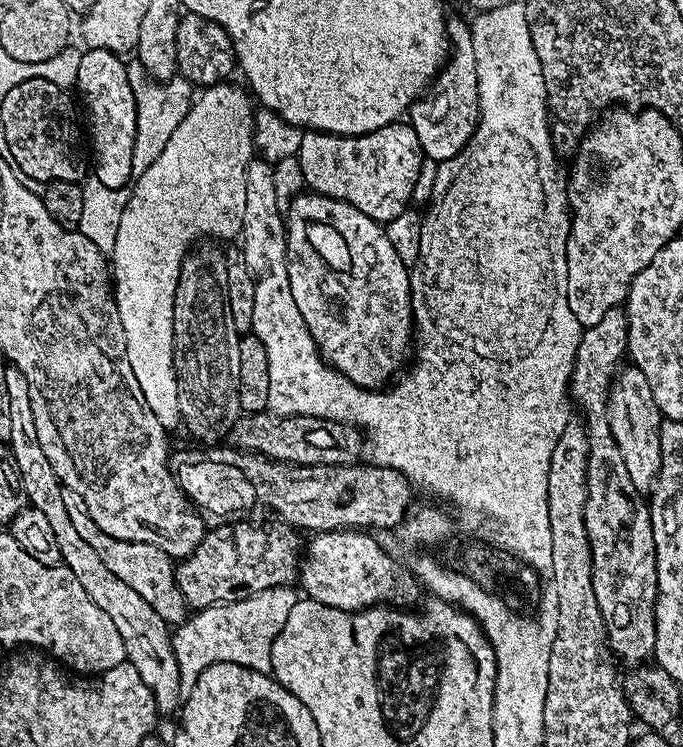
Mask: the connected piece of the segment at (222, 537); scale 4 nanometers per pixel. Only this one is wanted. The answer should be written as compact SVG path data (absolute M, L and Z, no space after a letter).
M228 522L217 524L220 524L217 528L205 531L200 545L183 557L176 568L176 581L189 609L208 610L221 602L243 600L253 592L297 583L302 567L302 540L300 544L297 533L287 523L276 522L273 528L255 528L252 524L236 524L231 528Z

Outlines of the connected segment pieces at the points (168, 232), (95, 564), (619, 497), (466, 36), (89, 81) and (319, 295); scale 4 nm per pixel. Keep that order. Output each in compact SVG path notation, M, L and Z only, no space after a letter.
M221 82L205 87L201 91L204 93L195 97L189 112L163 147L162 154L154 159L153 164L141 176L135 177L110 253L110 276L114 281L114 295L118 314L122 318L122 330L126 334L126 354L130 370L134 370L134 378L138 378L138 386L146 398L146 406L154 410L154 418L158 418L158 422L162 422L166 430L172 430L175 424L181 423L172 349L174 294L180 267L184 265L184 258L190 249L201 238L211 238L213 241L232 240L235 236L237 239L244 230L246 170L254 158L253 133L256 117L254 107L252 108L253 97L241 88L235 88L232 82Z
M9 366L6 370L6 390L10 394L10 438L8 444L12 449L12 463L15 464L20 476L20 485L27 496L27 503L42 510L58 538L63 567L70 569L74 578L82 582L82 590L94 598L96 605L114 622L118 634L122 637L122 646L127 663L130 663L142 674L146 686L150 686L150 694L154 694L157 713L175 713L182 704L182 689L178 662L172 649L172 632L170 625L155 613L154 608L138 594L138 590L130 590L122 578L114 578L110 574L106 562L90 550L90 542L85 542L74 530L68 513L69 501L64 501L60 479L54 474L46 454L42 454L42 442L38 442L38 430L34 430L34 410L30 410L28 383L17 368Z
M623 307L611 308L606 310L602 322L581 331L578 354L572 367L570 396L575 407L576 404L580 407L579 415L588 434L588 469L585 478L588 493L585 498L584 521L592 555L594 598L598 598L598 610L602 610L607 647L615 655L617 652L631 666L640 666L647 661L644 660L647 656L649 659L656 651L656 547L652 513L649 501L636 489L634 482L630 482L626 462L622 462L622 450L618 450L618 442L614 442L614 434L610 434L608 421L608 389L618 371L621 363L619 360L624 360L626 356L620 348L620 320L625 315Z
M447 21L450 51L435 80L410 109L410 123L418 134L420 151L425 157L437 162L454 158L468 144L480 121L478 98L478 62L474 58L474 42L469 21Z
M88 48L81 51L74 88L76 92L80 91L79 103L83 115L84 112L88 115L86 136L90 141L90 164L94 169L94 177L104 187L125 187L133 179L131 159L136 128L135 94L127 77L125 61L117 53L106 49Z
M311 190L301 191L293 198L292 205L286 213L286 235L288 237L286 262L290 278L290 294L294 294L294 306L298 306L298 314L302 314L302 322L306 322L306 330L310 332L310 338L314 338L316 349L320 351L320 357L328 363L328 367L338 370L343 376L350 378L350 382L354 382L359 388L383 389L409 363L408 351L411 348L413 351L414 348L412 295L410 294L410 278L408 277L410 268L403 264L402 259L398 256L398 251L394 250L394 246L391 245L385 229L377 221L371 220L369 216L362 214L362 210L358 210L346 202L335 200L329 196L319 196Z

